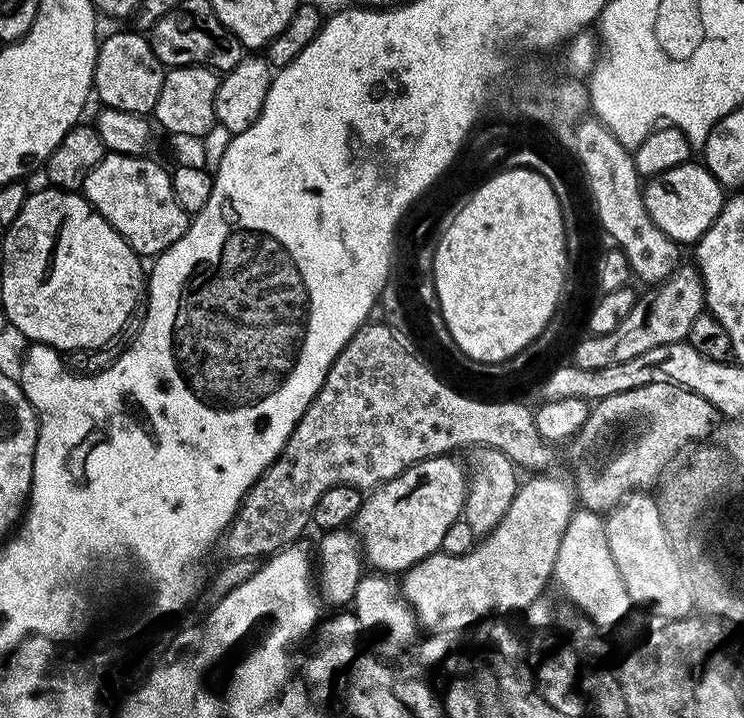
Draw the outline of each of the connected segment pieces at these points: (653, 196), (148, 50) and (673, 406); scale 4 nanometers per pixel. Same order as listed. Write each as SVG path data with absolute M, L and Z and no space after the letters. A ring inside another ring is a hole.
M700 162L679 164L662 174L651 177L643 185L644 205L654 218L658 230L666 230L666 234L681 246L695 245L706 230L718 218L726 199L725 189Z
M131 31L112 32L105 40L103 37L99 41L92 86L95 99L100 99L99 103L103 107L147 117L156 111L166 66L160 61L158 54L154 54L151 39L139 31Z
M658 381L638 389L630 389L622 393L610 394L609 397L604 397L601 400L595 401L595 403L591 405L586 422L570 441L570 447L572 447L572 476L570 475L570 484L574 489L575 499L579 501L579 503L581 500L581 502L584 503L581 505L583 505L587 511L604 514L621 503L625 496L637 490L648 490L648 487L650 487L652 483L655 485L657 481L665 475L666 471L664 471L664 467L675 458L676 451L678 451L679 448L684 448L687 444L692 446L697 442L707 441L709 437L711 437L708 435L711 434L712 427L716 424L716 418L718 419L718 411L710 401L707 401L706 398L699 396L689 389L683 388L682 385L670 381Z

